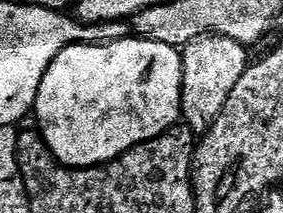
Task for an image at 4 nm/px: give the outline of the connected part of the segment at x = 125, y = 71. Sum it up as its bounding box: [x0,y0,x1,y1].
[33,36,183,166]

